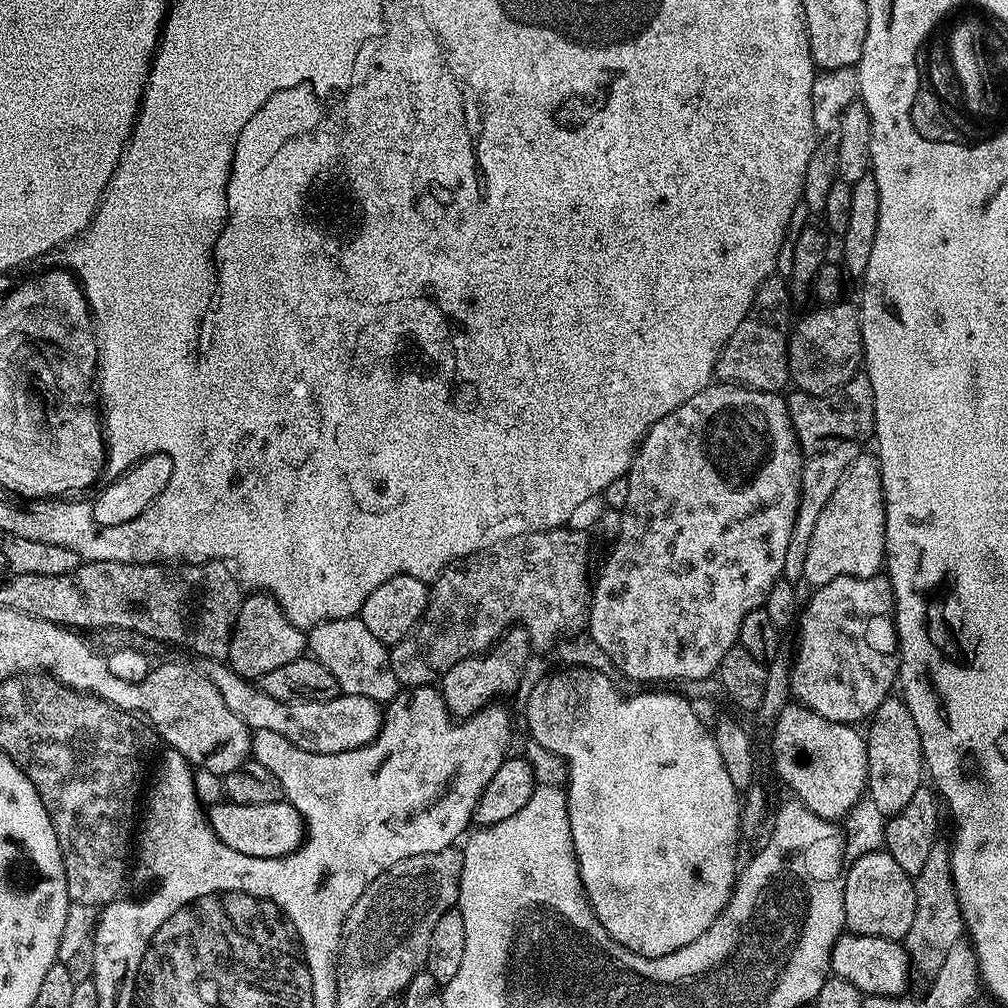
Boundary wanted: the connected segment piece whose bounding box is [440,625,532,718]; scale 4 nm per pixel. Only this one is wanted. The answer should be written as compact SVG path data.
M513 625L496 643L479 656L460 659L440 679L440 689L451 715L472 716L487 707L504 690L514 689L520 682L532 651L529 632L523 625Z

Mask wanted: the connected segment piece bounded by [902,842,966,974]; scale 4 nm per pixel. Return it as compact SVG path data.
M937 842L930 850L926 866L914 878L916 886L916 905L914 906L914 923L903 938L903 945L908 949L910 964L920 972L934 974L946 962L950 946L965 935L964 914L956 897L956 883L952 881L952 853L949 845Z

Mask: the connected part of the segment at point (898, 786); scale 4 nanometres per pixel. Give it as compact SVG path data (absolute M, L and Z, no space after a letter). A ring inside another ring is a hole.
M890 694L884 699L882 706L874 710L866 727L866 796L887 818L898 814L898 810L902 810L902 806L910 802L914 790L925 783L922 738L918 738L914 714L910 714L904 699L896 694Z

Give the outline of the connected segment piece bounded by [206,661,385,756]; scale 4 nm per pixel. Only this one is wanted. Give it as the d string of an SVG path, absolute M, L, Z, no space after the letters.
M209 661L206 674L222 694L226 706L238 714L249 729L264 730L272 736L281 736L298 749L311 753L352 754L355 748L371 744L385 727L384 712L377 701L361 696L339 693L328 700L280 701L263 692L259 685L237 674L223 661Z

